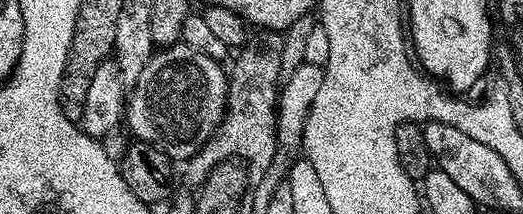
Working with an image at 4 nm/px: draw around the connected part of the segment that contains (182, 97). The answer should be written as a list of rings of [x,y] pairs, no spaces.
[[[182,42],[160,47],[152,52],[145,70],[141,70],[125,100],[125,124],[131,127],[136,141],[160,148],[173,162],[186,162],[214,137],[227,106],[228,73],[220,61],[197,54]]]

